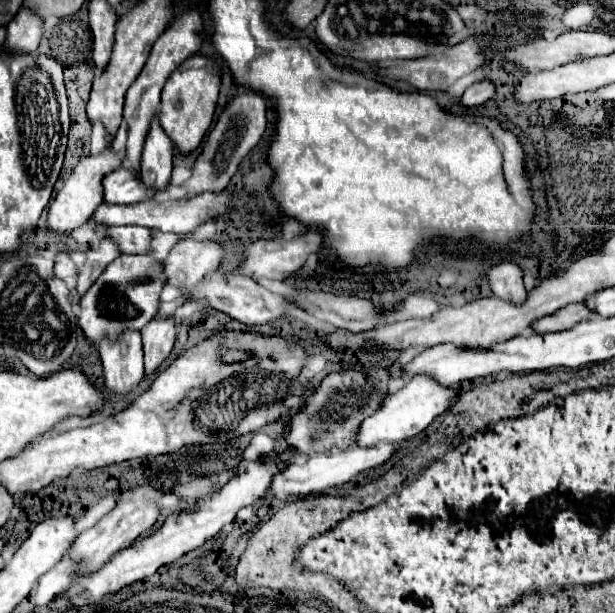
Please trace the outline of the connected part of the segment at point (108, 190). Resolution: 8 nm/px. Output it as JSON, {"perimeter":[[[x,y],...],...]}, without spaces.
{"perimeter":[[[123,166],[103,178],[103,188],[105,188],[103,202],[119,204],[119,206],[141,202],[145,198],[155,196],[153,190],[145,188],[145,184],[141,182],[141,178],[137,174],[133,174],[131,170],[127,170]]]}

